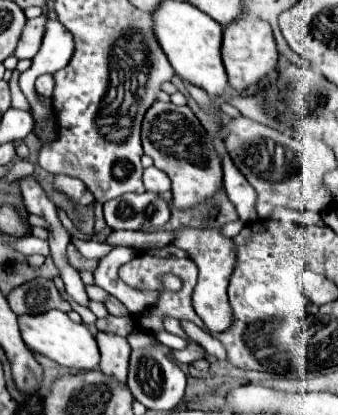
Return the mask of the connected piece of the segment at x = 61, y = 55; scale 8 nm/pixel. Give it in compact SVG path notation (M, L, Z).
M49 21L47 29L45 29L43 45L41 45L39 53L33 57L33 65L19 77L19 87L31 103L33 117L37 123L45 121L51 115L51 109L43 107L35 99L35 91L33 91L35 79L43 73L55 73L55 71L63 69L63 65L67 65L71 61L73 53L75 53L75 41L73 41L73 35L69 33L69 29L65 25L59 25L59 21Z

